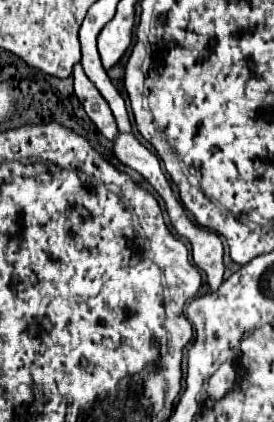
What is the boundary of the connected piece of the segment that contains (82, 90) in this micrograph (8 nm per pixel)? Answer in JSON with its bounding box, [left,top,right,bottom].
[72,65,118,141]

